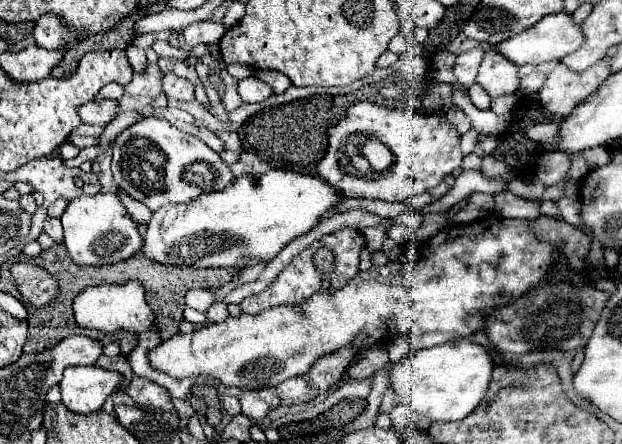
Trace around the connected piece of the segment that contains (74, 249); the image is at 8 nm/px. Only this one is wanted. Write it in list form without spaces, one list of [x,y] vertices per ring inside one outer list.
[[[113,191],[99,195],[83,195],[71,199],[61,215],[65,245],[69,257],[77,265],[111,265],[129,259],[141,247],[141,235],[137,233],[137,225],[121,205],[119,197]]]

